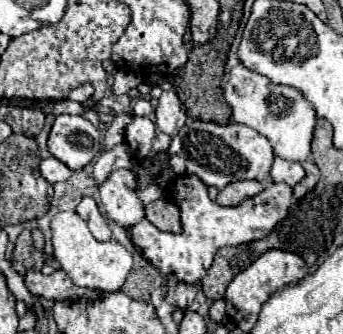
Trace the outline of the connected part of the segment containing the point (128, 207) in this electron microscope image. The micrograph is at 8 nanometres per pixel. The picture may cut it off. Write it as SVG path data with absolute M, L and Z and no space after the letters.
M130 169L112 171L112 175L100 183L100 199L108 219L124 229L144 219L144 203L136 195L136 179Z

